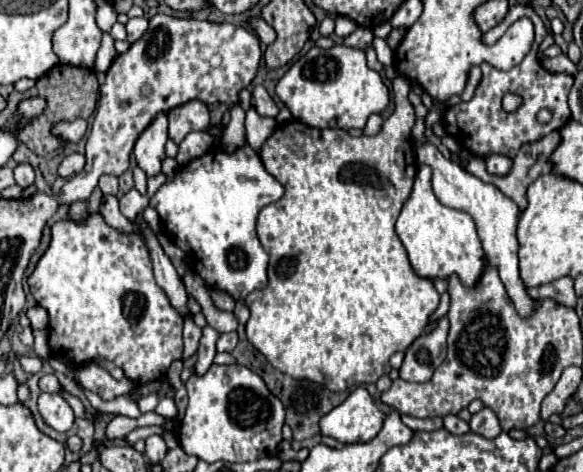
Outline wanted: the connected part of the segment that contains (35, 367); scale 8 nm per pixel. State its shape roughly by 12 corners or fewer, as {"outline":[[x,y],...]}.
{"outline":[[16,355],[24,371],[36,374],[42,369],[38,357]]}

